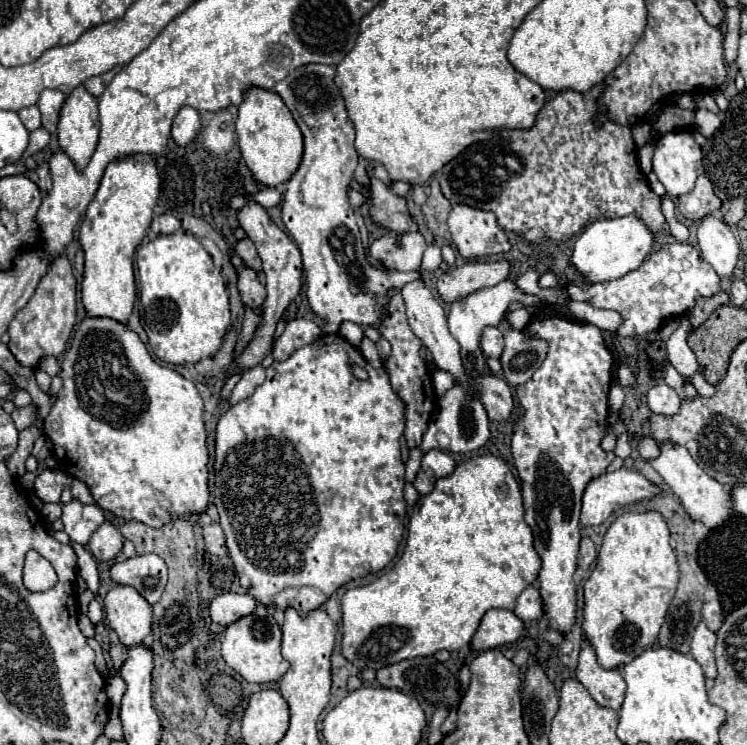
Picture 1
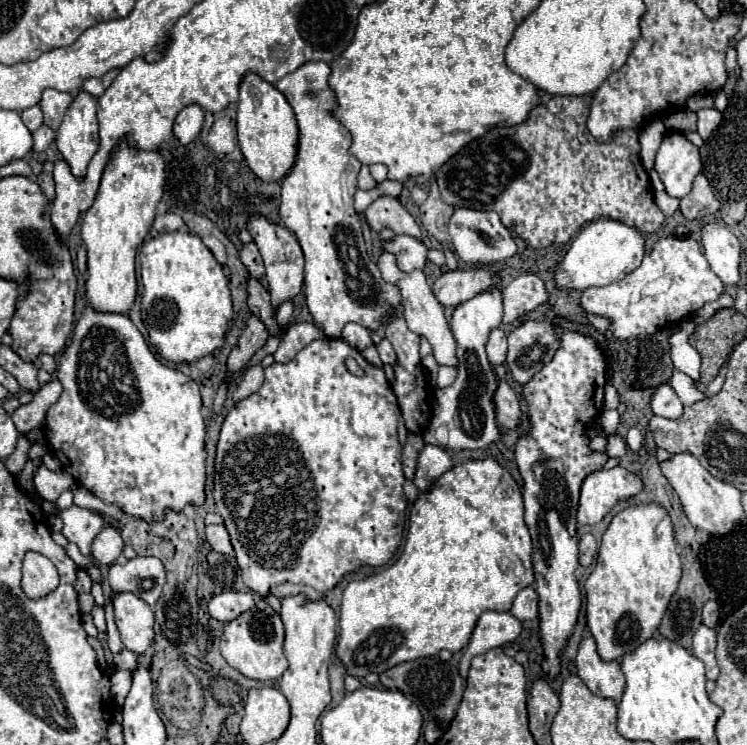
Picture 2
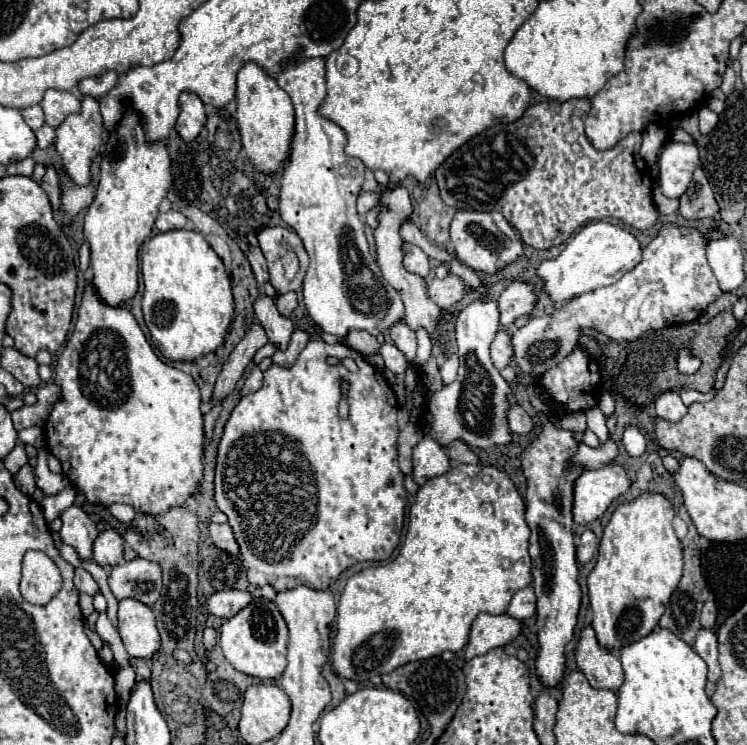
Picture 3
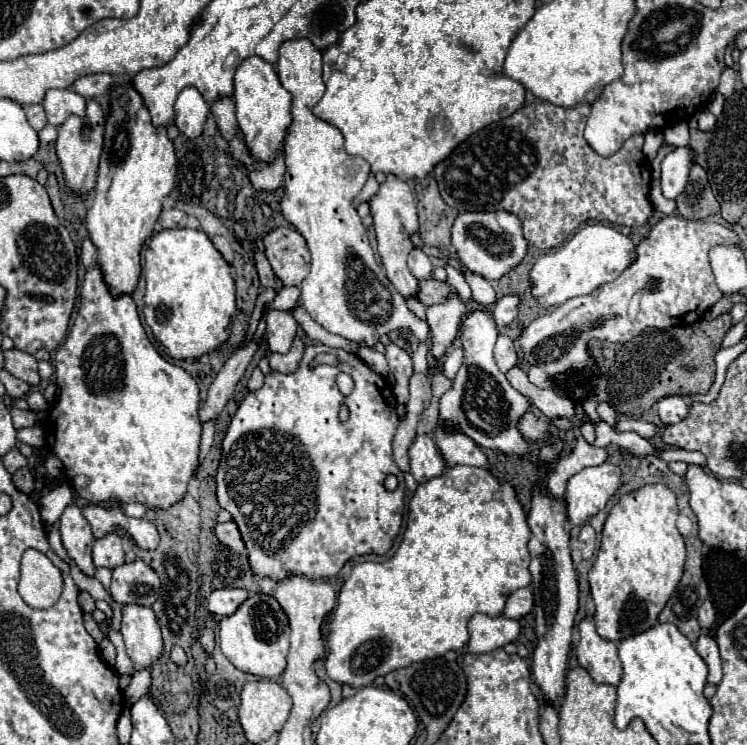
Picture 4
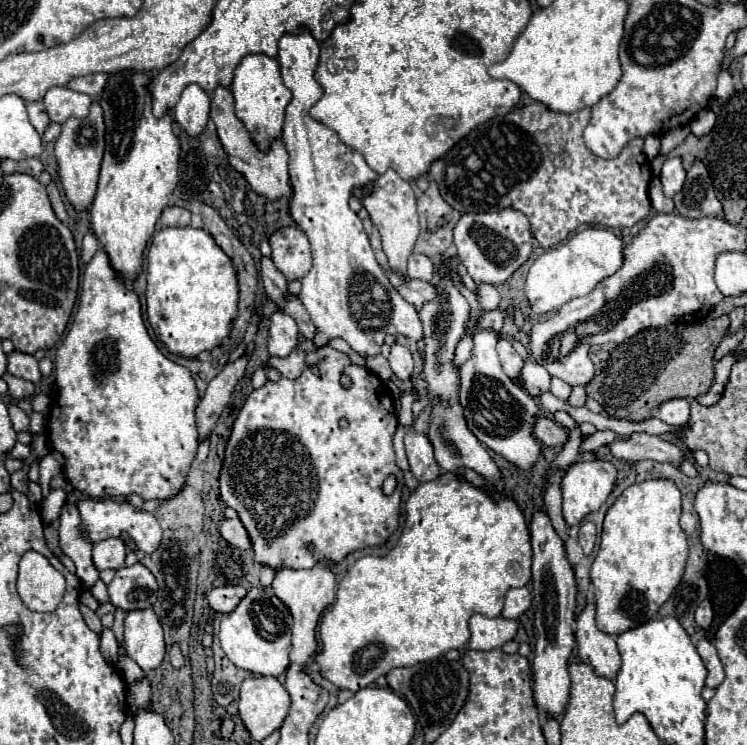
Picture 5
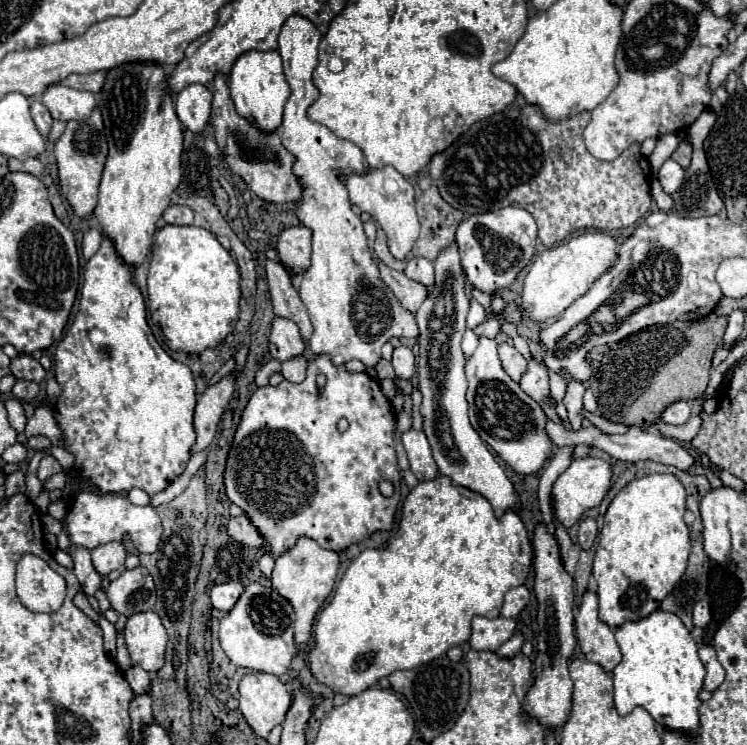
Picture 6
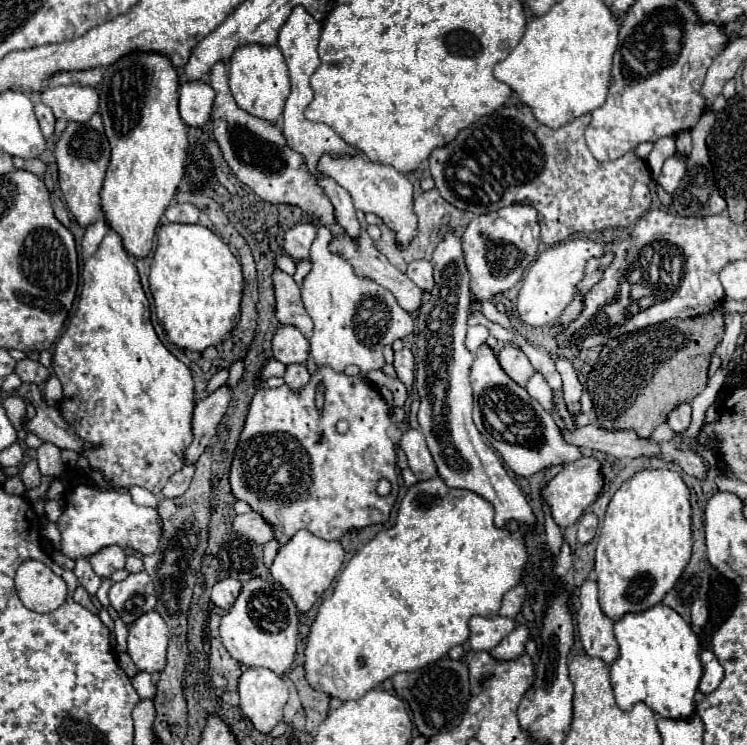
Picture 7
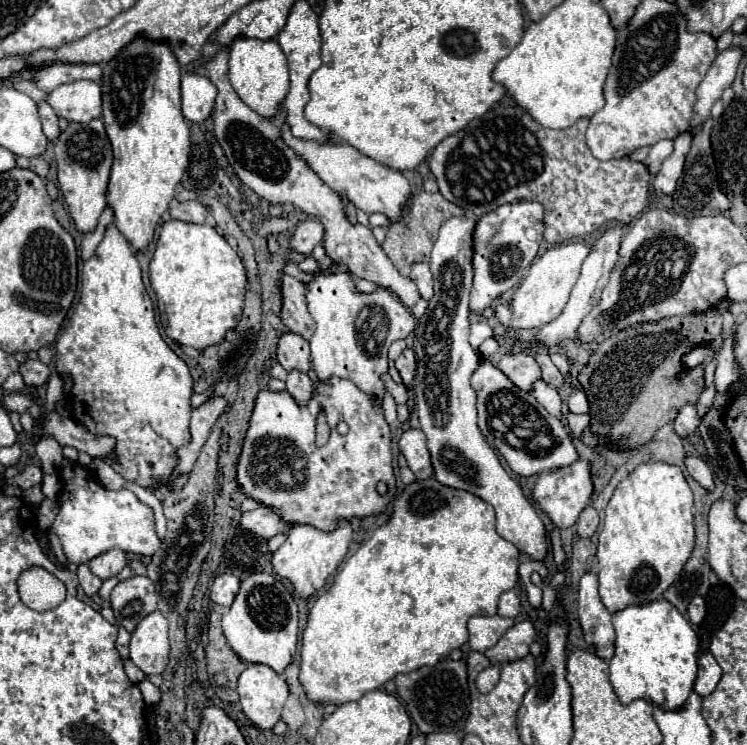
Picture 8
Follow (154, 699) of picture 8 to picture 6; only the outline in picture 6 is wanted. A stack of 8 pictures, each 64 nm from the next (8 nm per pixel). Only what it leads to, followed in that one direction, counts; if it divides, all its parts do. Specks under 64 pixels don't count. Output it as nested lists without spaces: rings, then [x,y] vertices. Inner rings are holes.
[[[134,666],[126,672],[126,680],[130,682],[130,686],[136,694],[146,694],[150,690],[150,676],[146,670],[142,670],[138,666]]]

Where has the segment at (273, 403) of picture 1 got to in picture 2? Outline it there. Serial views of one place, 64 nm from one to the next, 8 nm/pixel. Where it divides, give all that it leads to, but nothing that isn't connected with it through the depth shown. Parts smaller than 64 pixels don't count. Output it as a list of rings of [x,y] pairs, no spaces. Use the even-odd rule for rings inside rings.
[[[320,338],[310,342],[298,356],[286,364],[274,362],[266,370],[266,380],[262,388],[248,398],[240,400],[226,416],[222,430],[220,430],[220,440],[218,440],[218,450],[216,450],[216,478],[214,478],[214,500],[218,514],[224,518],[224,524],[230,532],[234,550],[236,550],[236,560],[238,566],[242,568],[242,578],[244,584],[258,592],[260,596],[274,594],[278,598],[282,596],[294,596],[294,592],[306,592],[308,596],[326,596],[328,590],[332,590],[344,574],[360,568],[360,566],[382,566],[390,562],[394,552],[398,550],[398,544],[402,540],[402,530],[404,530],[404,512],[406,512],[406,496],[402,492],[404,484],[404,472],[402,472],[402,446],[398,442],[396,426],[398,426],[398,416],[400,416],[400,406],[398,400],[392,392],[390,382],[384,376],[382,368],[376,368],[364,360],[364,356],[348,346],[340,338]],[[352,356],[364,370],[364,376],[354,376],[346,370],[344,360]]]

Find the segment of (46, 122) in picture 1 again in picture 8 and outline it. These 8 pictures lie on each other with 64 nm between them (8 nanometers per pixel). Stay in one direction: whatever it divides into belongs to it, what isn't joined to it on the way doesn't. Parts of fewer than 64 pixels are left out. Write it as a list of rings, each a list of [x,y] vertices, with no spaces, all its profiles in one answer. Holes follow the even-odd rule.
[[[80,80],[58,86],[48,94],[48,104],[60,118],[88,124],[102,116],[102,92],[94,80]]]

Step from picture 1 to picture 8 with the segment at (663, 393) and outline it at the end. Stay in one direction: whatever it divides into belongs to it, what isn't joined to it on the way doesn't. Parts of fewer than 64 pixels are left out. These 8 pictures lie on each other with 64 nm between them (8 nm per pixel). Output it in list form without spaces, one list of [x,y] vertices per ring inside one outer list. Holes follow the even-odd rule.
[[[686,404],[686,406],[680,408],[680,412],[678,412],[676,420],[674,420],[674,430],[676,430],[678,436],[686,438],[686,436],[690,436],[690,434],[694,434],[698,430],[700,422],[702,422],[702,418],[698,416],[696,406]]]

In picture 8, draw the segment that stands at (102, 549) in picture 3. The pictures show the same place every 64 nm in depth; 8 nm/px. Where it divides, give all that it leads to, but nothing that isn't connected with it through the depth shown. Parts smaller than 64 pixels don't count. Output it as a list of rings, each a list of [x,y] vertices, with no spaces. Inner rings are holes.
[[[110,550],[102,556],[96,556],[94,560],[90,560],[88,568],[100,578],[100,580],[106,580],[106,578],[112,578],[112,576],[118,576],[118,572],[126,566],[126,554],[122,550]]]

